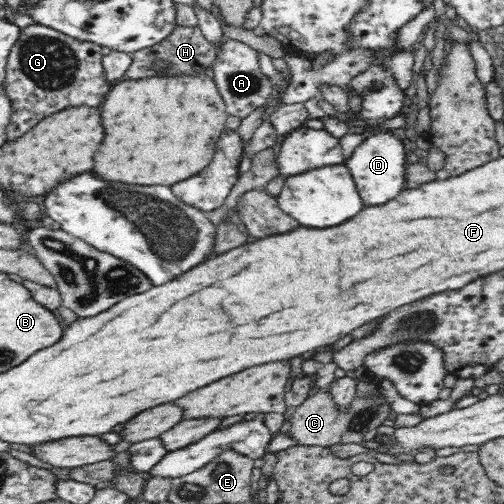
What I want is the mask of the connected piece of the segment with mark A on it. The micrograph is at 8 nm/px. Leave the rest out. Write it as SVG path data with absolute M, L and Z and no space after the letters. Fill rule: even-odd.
M227 39L212 63L214 64L212 79L217 84L229 115L244 119L246 116L250 116L256 108L264 106L266 100L272 96L274 82L270 81L271 78L268 75L260 72L258 51L245 43Z

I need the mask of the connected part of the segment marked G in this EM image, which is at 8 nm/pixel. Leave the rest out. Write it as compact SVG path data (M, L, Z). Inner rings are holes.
M40 24L24 27L21 37L12 47L7 58L4 90L11 100L11 118L5 130L6 141L22 136L43 118L70 106L94 106L96 108L112 87L111 81L106 78L102 57L102 48L95 42L72 38L67 34L62 34L59 30Z

